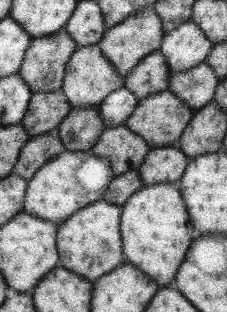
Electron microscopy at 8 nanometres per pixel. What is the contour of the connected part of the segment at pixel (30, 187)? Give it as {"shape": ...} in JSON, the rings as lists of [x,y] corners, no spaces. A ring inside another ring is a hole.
{"shape":[[[63,150],[45,162],[35,171],[31,179],[27,180],[22,211],[35,218],[59,226],[67,220],[71,214],[81,209],[81,207],[85,207],[91,204],[91,202],[101,200],[102,195],[105,193],[105,185],[101,185],[99,189],[87,189],[87,187],[77,179],[77,169],[81,169],[85,163],[87,163],[87,167],[91,167],[89,157],[96,157],[92,150]]]}

